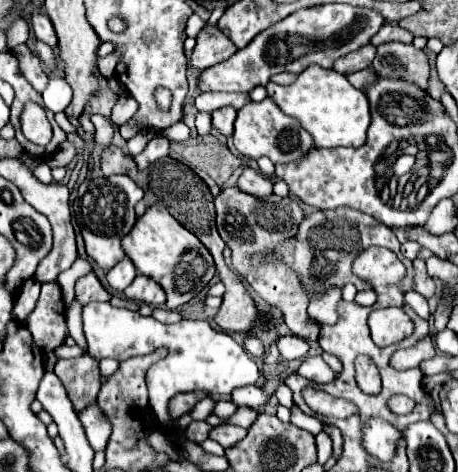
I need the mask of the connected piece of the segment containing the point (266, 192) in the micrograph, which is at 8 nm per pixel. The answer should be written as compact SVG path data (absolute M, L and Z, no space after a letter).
M247 166L247 168L243 170L243 174L239 176L237 186L239 186L243 192L247 192L247 194L251 194L251 196L259 196L259 198L267 198L267 196L271 196L271 192L273 192L273 182L271 182L269 178L265 178L261 172L257 172L257 170L249 168L249 166Z

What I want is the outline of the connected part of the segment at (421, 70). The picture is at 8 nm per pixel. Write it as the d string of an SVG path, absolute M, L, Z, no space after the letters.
M389 42L389 44L377 46L373 70L381 76L405 78L409 82L419 84L423 90L427 90L429 62L425 52L417 50L413 44Z

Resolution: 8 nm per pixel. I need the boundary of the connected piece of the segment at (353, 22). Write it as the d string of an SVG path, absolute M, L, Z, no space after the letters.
M349 4L303 8L263 30L259 36L255 36L255 40L251 40L247 48L237 50L229 60L203 70L197 78L197 88L201 92L251 92L255 86L265 86L273 74L301 74L311 64L331 68L333 60L339 56L369 44L381 26L383 18L375 10L355 8Z

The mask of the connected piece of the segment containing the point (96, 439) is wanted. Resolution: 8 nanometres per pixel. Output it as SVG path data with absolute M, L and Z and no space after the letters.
M97 402L91 404L91 408L85 408L85 412L79 412L79 420L85 428L91 448L105 450L107 440L111 436L111 422L107 422L107 416L103 416L103 412L99 412Z

